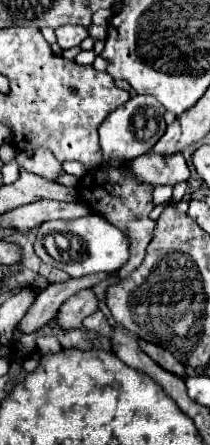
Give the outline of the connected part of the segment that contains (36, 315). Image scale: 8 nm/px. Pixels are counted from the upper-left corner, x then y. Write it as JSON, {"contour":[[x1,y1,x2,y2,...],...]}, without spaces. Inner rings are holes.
{"contour":[[93,274,87,278,69,278,67,282,61,282,61,284,49,284,47,290,39,292,33,306,27,310,27,314,17,324,17,330,23,334,31,334,31,332,41,330,51,318,55,318,55,310,59,310,61,302,65,302,71,294,75,294,83,288,91,288,93,284,107,280,107,278,113,278,113,276]]}

